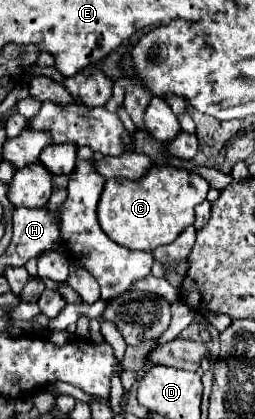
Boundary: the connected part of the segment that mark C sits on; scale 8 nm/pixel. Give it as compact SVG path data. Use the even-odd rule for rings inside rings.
M152 165L146 171L146 175L136 181L122 179L122 177L114 177L106 181L98 203L98 221L102 231L118 245L136 251L154 251L160 245L172 243L188 225L194 223L194 207L206 199L208 191L210 191L208 181L198 173L178 169L172 165Z

